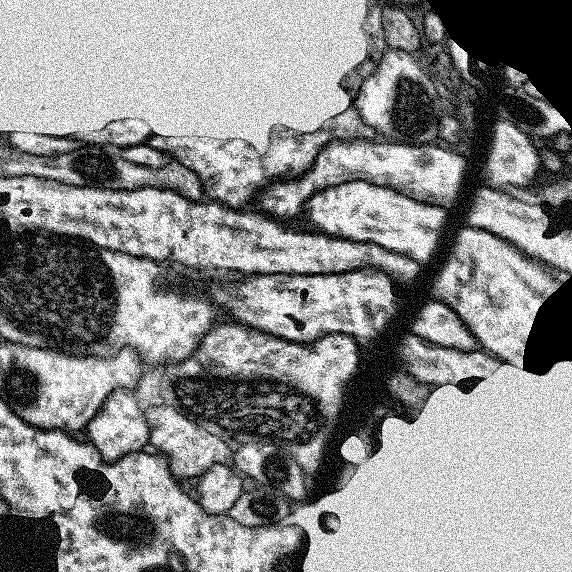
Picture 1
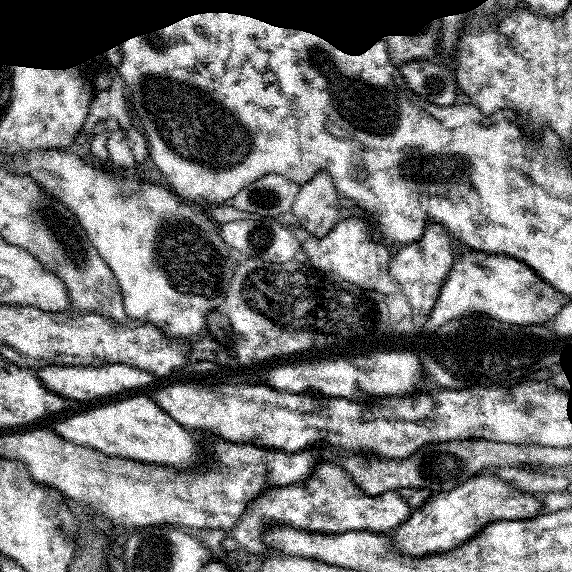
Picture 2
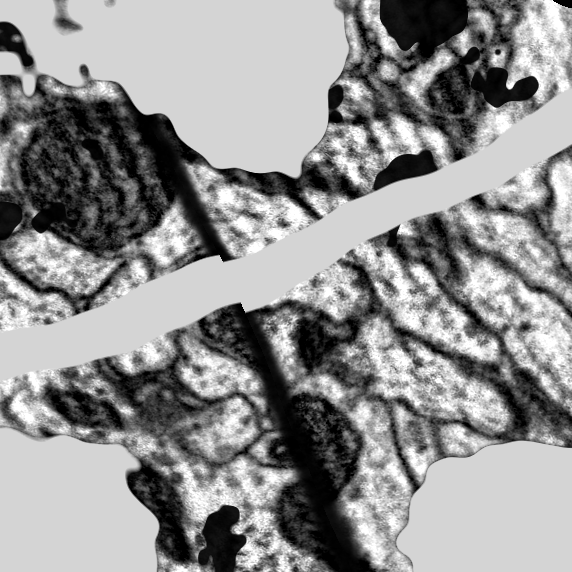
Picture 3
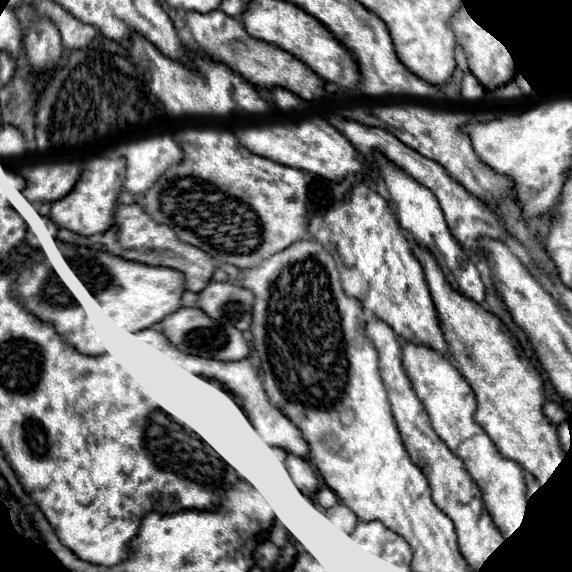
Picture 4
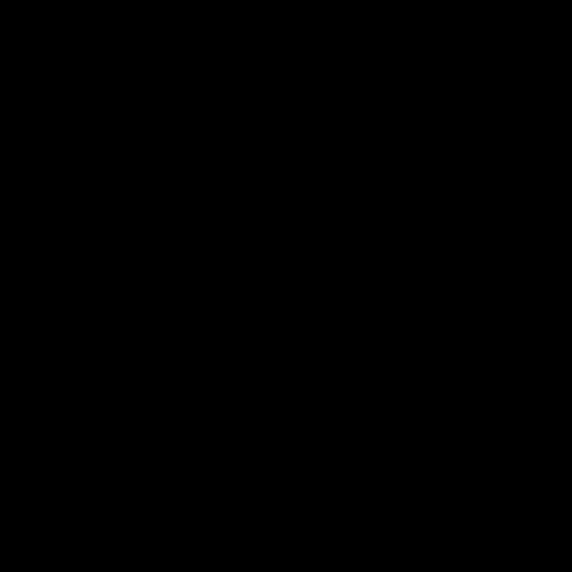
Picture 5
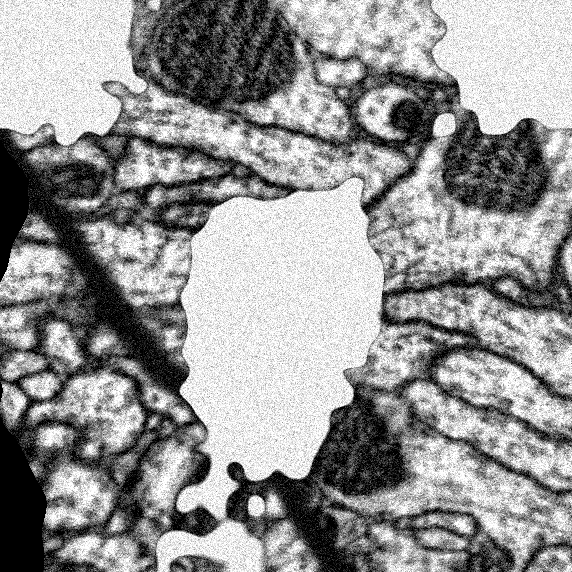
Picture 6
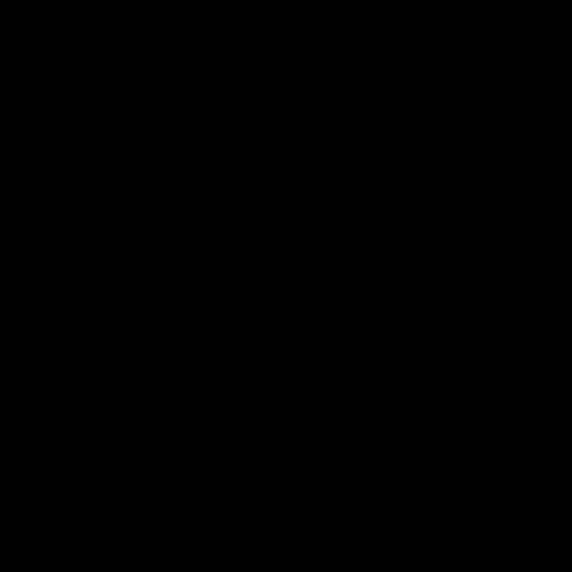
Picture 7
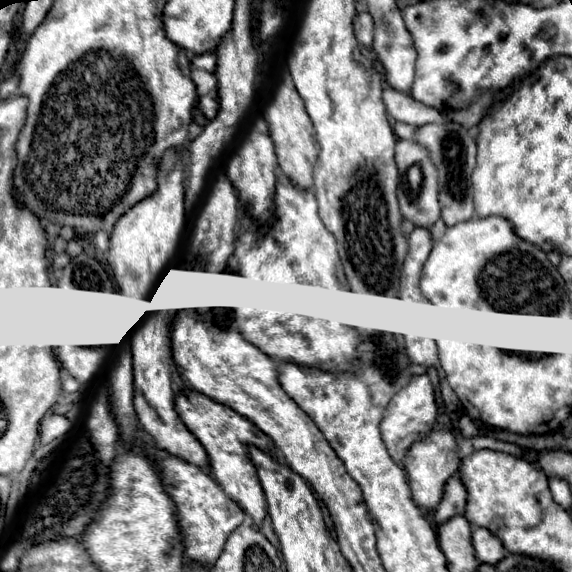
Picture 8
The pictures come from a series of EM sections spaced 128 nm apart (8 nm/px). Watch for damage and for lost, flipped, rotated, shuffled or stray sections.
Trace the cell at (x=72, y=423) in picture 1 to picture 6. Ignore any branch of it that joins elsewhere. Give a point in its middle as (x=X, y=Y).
(x=105, y=405)

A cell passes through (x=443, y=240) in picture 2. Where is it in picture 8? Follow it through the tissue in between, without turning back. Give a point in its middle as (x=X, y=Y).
(x=433, y=457)

